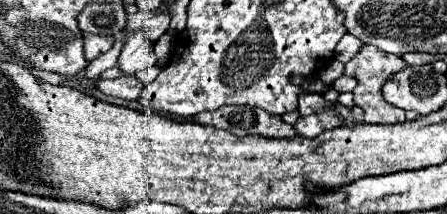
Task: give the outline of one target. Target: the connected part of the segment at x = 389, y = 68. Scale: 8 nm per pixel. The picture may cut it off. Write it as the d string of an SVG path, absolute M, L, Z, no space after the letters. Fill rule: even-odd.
M363 46L363 50L353 56L351 66L349 62L345 64L345 74L347 76L355 76L359 80L359 86L355 88L355 104L363 108L365 112L365 122L367 124L397 124L397 122L405 122L405 112L401 108L391 106L389 102L383 100L383 86L387 80L391 80L391 76L397 70L405 70L407 62L401 56L395 54L385 54L383 50L379 50L377 46Z

